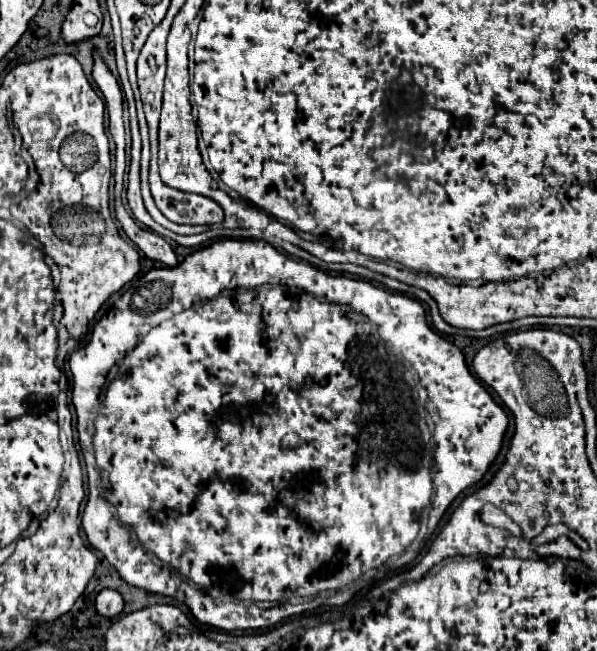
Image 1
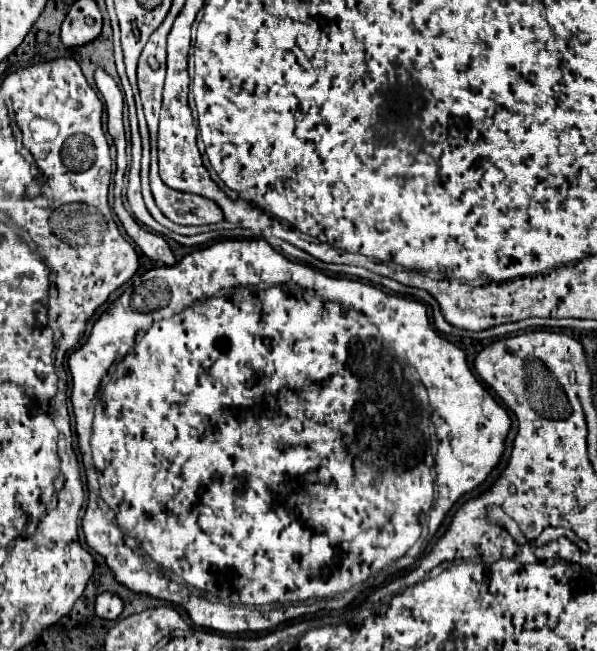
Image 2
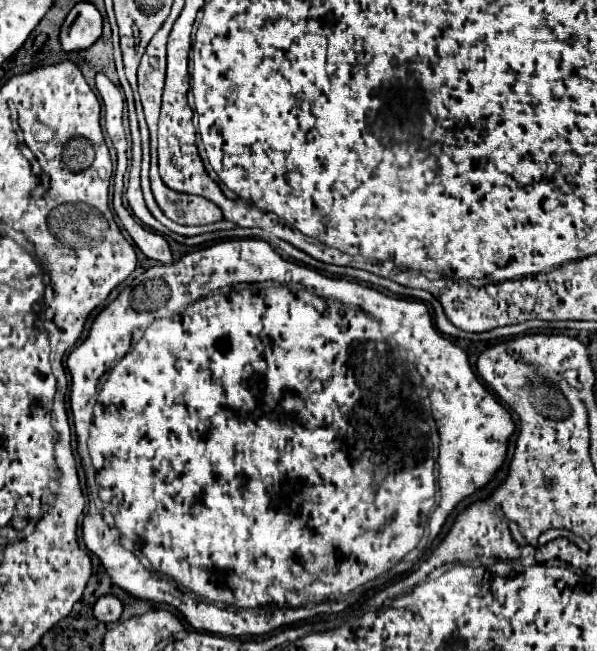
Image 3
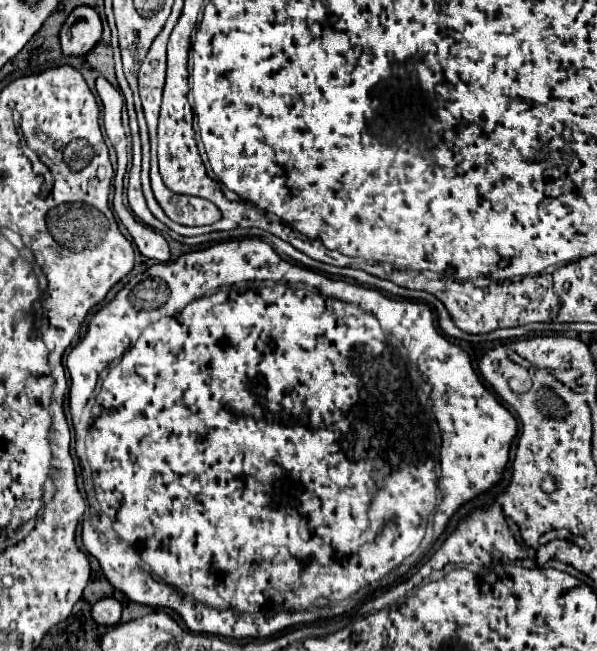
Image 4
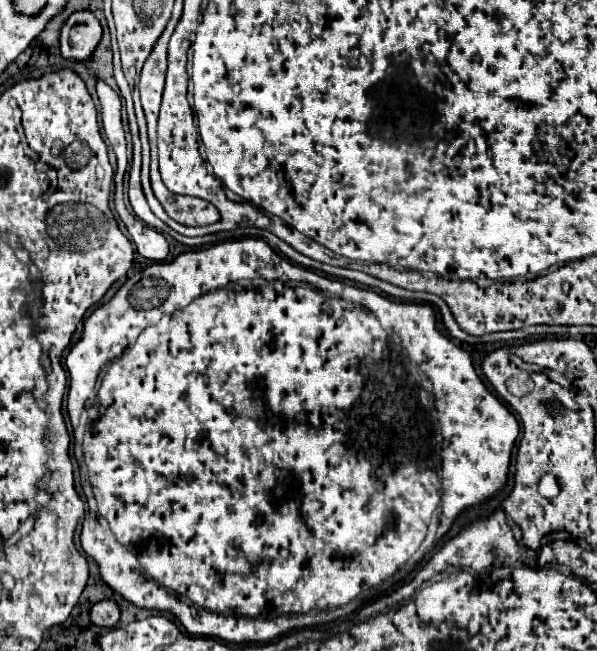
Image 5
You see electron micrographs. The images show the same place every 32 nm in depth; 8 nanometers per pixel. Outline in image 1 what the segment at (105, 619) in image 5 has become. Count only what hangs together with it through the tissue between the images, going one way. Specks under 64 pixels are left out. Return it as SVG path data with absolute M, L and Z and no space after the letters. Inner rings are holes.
M102 590L98 596L96 596L96 610L98 614L106 616L106 618L114 618L118 616L122 610L124 610L124 600L120 596L120 592L116 590Z

